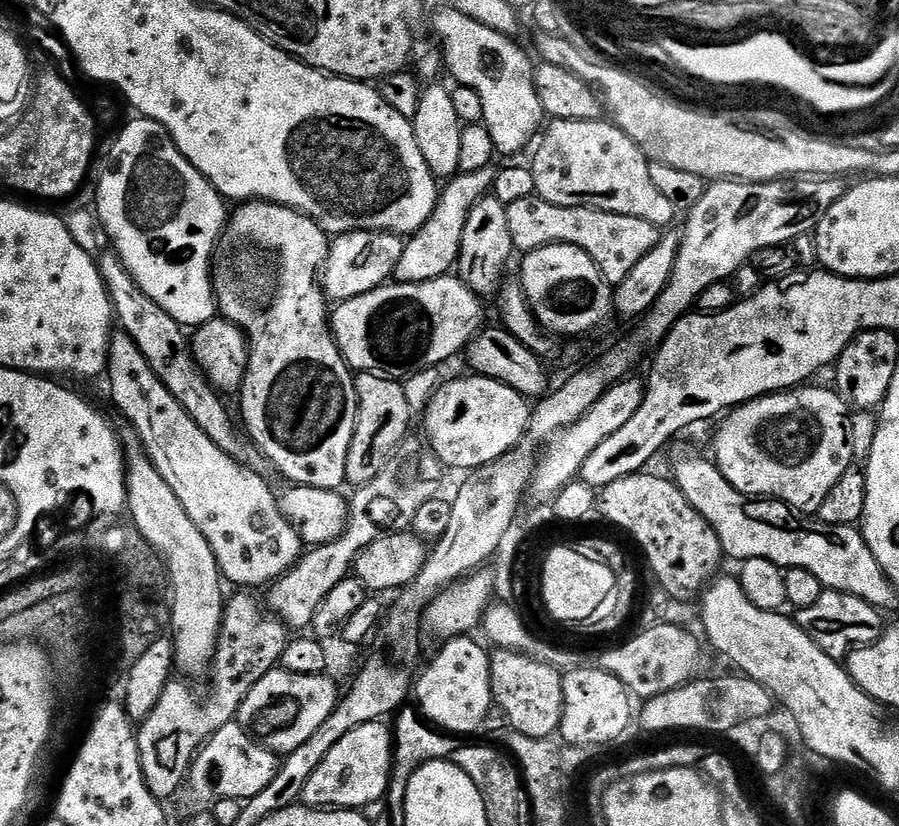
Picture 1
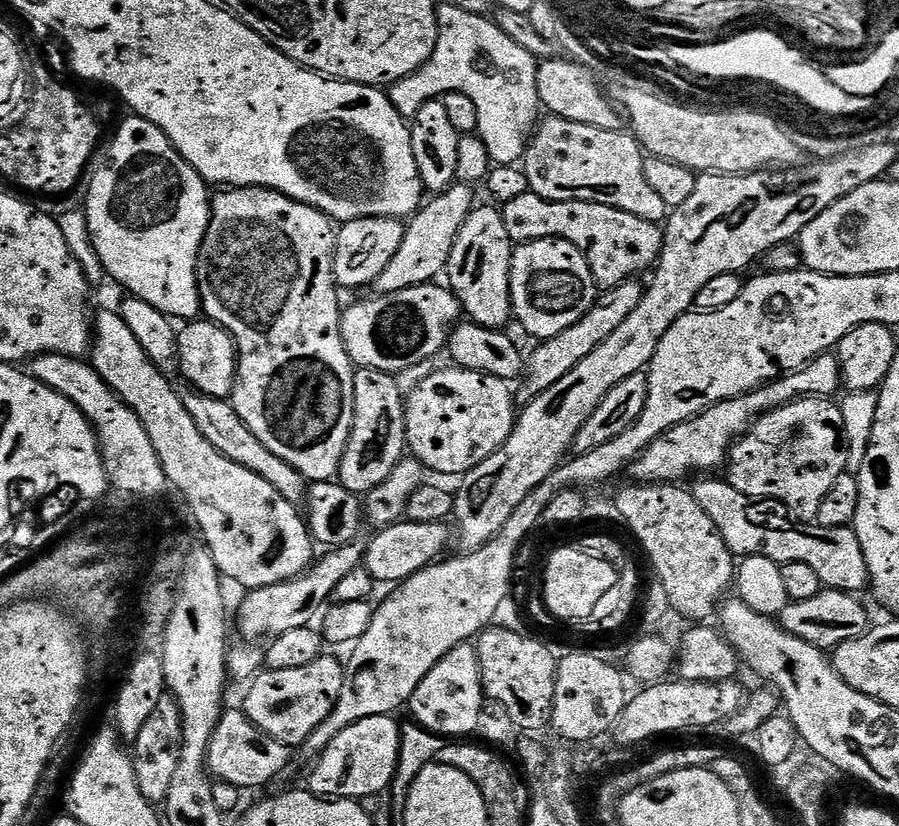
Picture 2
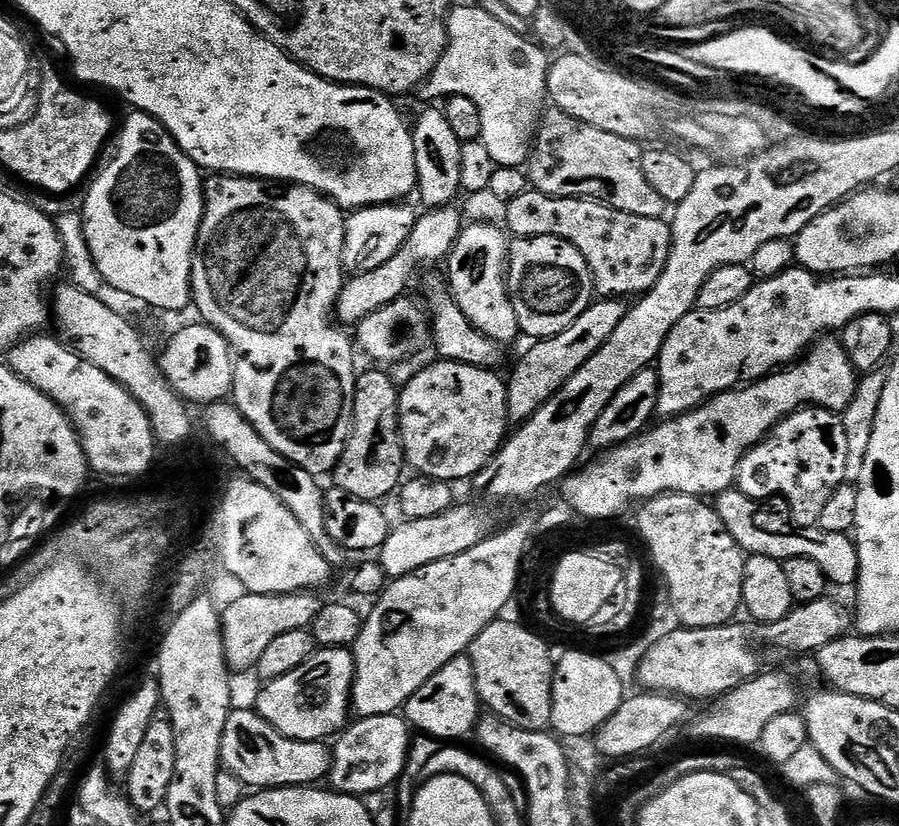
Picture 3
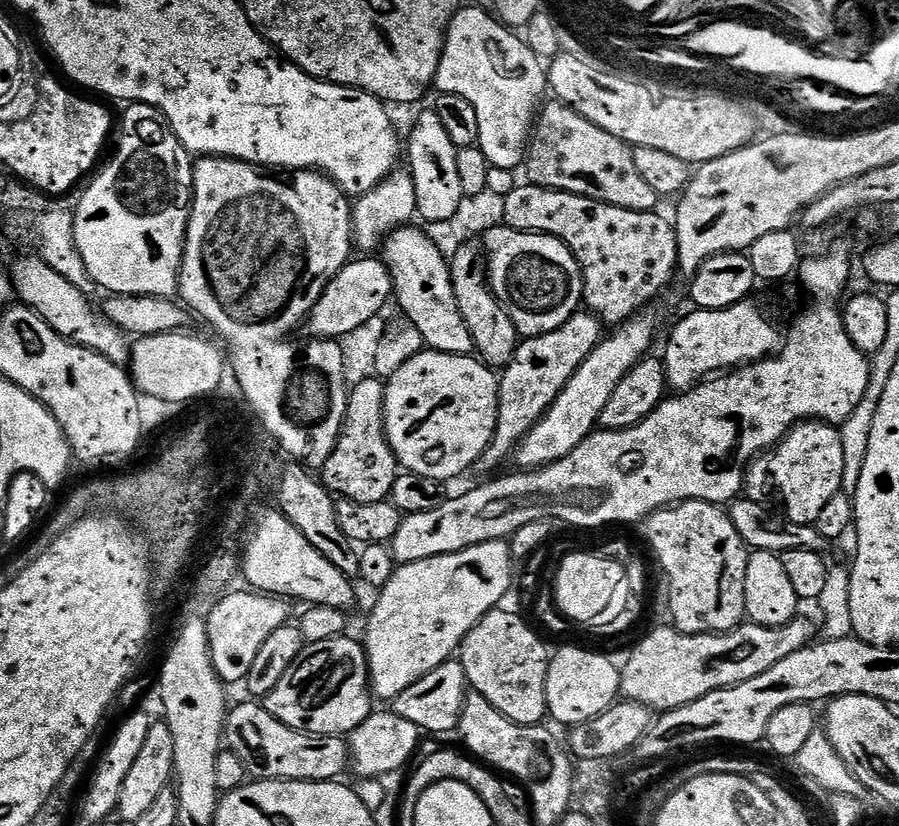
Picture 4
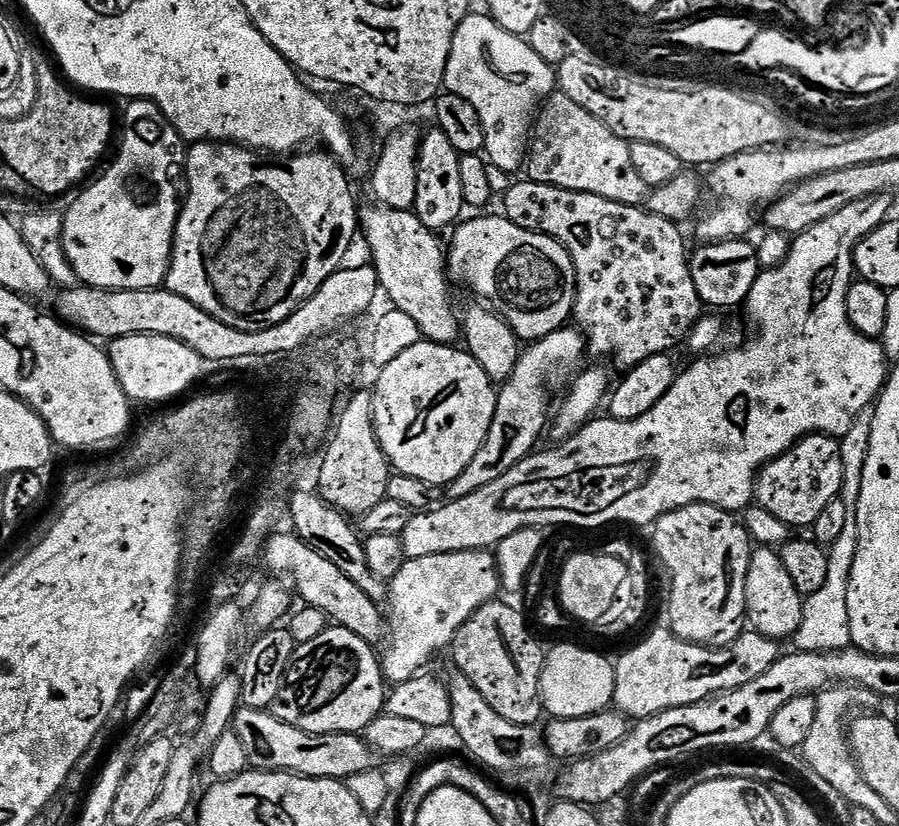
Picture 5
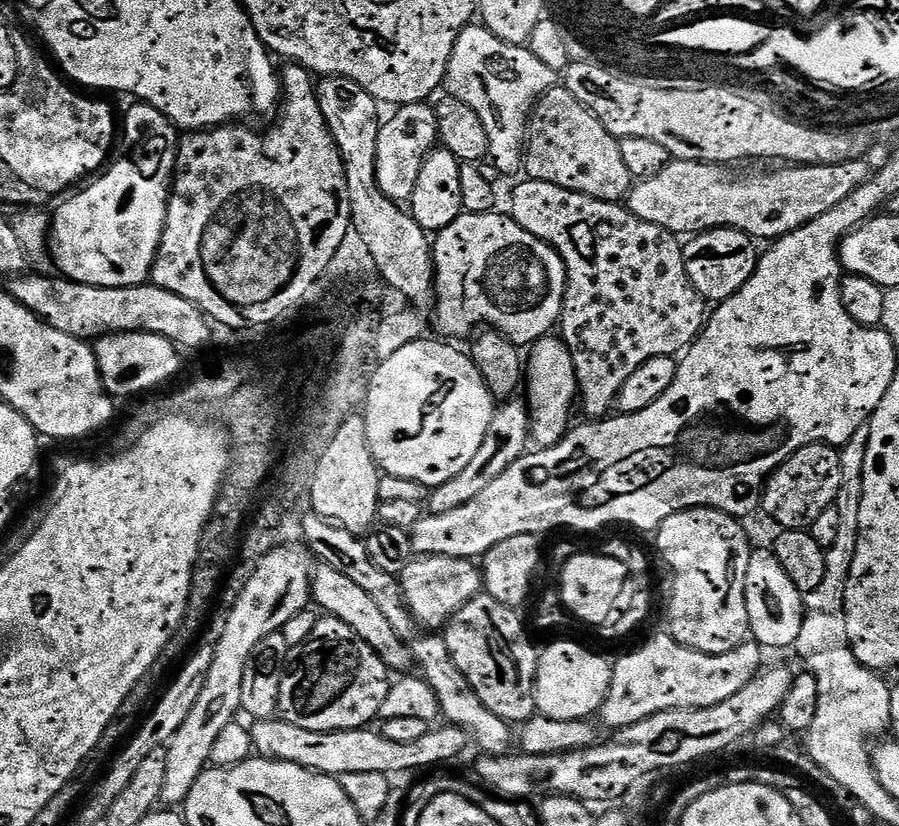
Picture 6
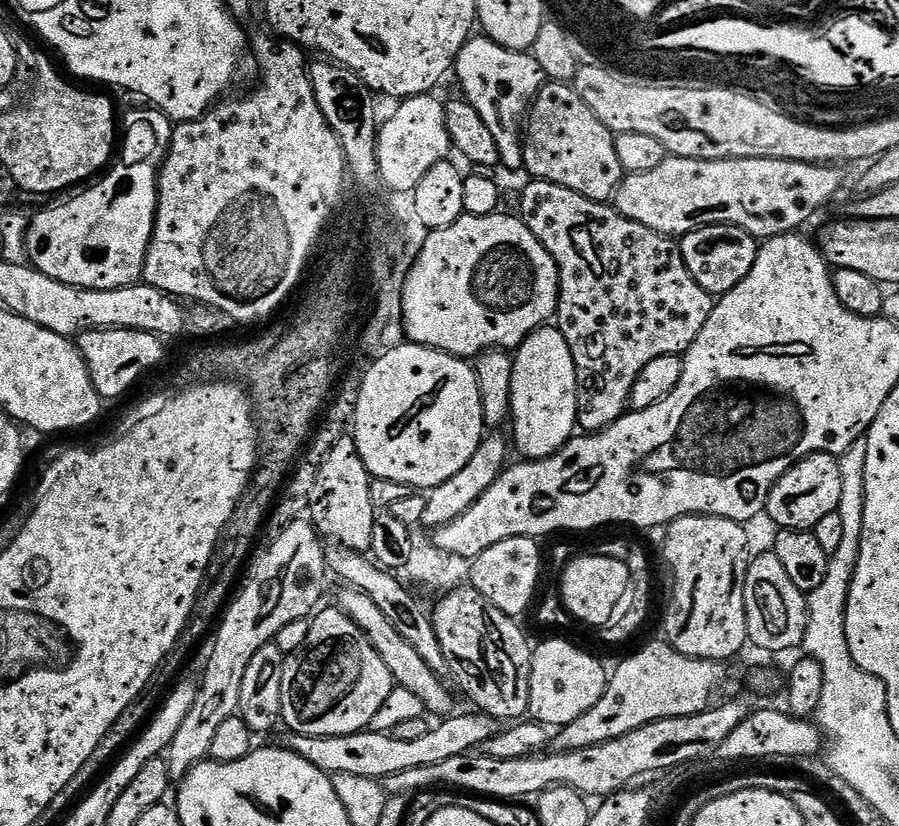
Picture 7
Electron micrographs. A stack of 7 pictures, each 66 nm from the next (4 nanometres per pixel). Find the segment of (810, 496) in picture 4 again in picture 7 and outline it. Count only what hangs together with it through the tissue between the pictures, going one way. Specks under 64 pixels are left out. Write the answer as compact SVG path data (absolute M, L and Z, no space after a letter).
M815 452L799 460L793 468L786 470L786 474L782 474L782 478L778 478L768 495L766 516L776 523L777 529L815 530L826 514L838 511L841 498L842 470L839 459L829 452Z

